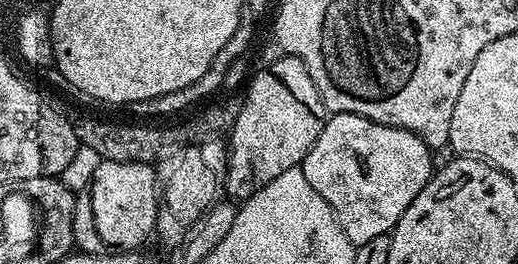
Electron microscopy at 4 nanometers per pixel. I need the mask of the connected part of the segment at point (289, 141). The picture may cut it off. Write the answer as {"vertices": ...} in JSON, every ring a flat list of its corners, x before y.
{"vertices":[[279,55,272,65,257,70,247,89,247,98,237,109,235,123,229,129,226,196,239,203,245,202,261,191,265,183,273,183,277,175,300,168,313,143,317,143,317,135,321,135,328,116,317,83,313,83,301,59]]}

